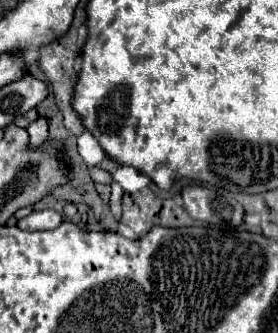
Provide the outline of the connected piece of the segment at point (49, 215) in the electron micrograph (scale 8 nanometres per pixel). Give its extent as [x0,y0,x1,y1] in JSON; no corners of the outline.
[17,210,63,230]

